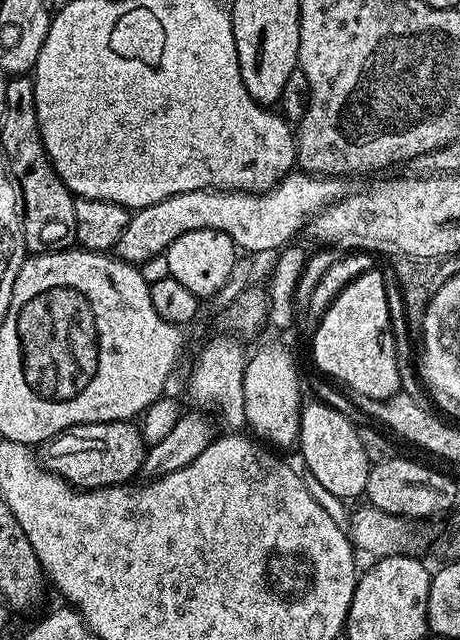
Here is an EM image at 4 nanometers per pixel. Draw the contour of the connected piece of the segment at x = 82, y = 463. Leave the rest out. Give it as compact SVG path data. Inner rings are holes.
M122 421L119 423L84 423L78 427L70 427L68 431L63 431L54 439L50 439L44 450L40 452L39 458L46 471L54 471L60 479L66 479L78 489L92 489L128 484L132 480L129 478L140 472L146 454L147 444L141 435L140 426L133 421Z

